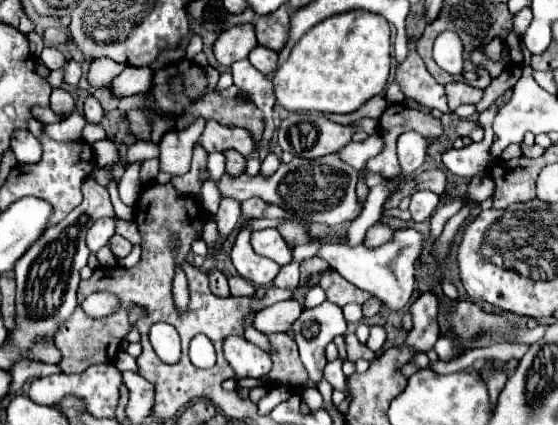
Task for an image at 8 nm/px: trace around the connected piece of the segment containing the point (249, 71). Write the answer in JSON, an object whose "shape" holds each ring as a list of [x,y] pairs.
{"shape":[[[249,60],[235,62],[231,66],[231,74],[233,74],[235,86],[239,90],[251,92],[255,106],[263,112],[265,117],[265,130],[263,130],[263,138],[259,142],[261,162],[263,162],[263,158],[269,154],[269,142],[271,142],[271,136],[275,132],[275,124],[273,124],[273,106],[275,106],[273,84]]]}

